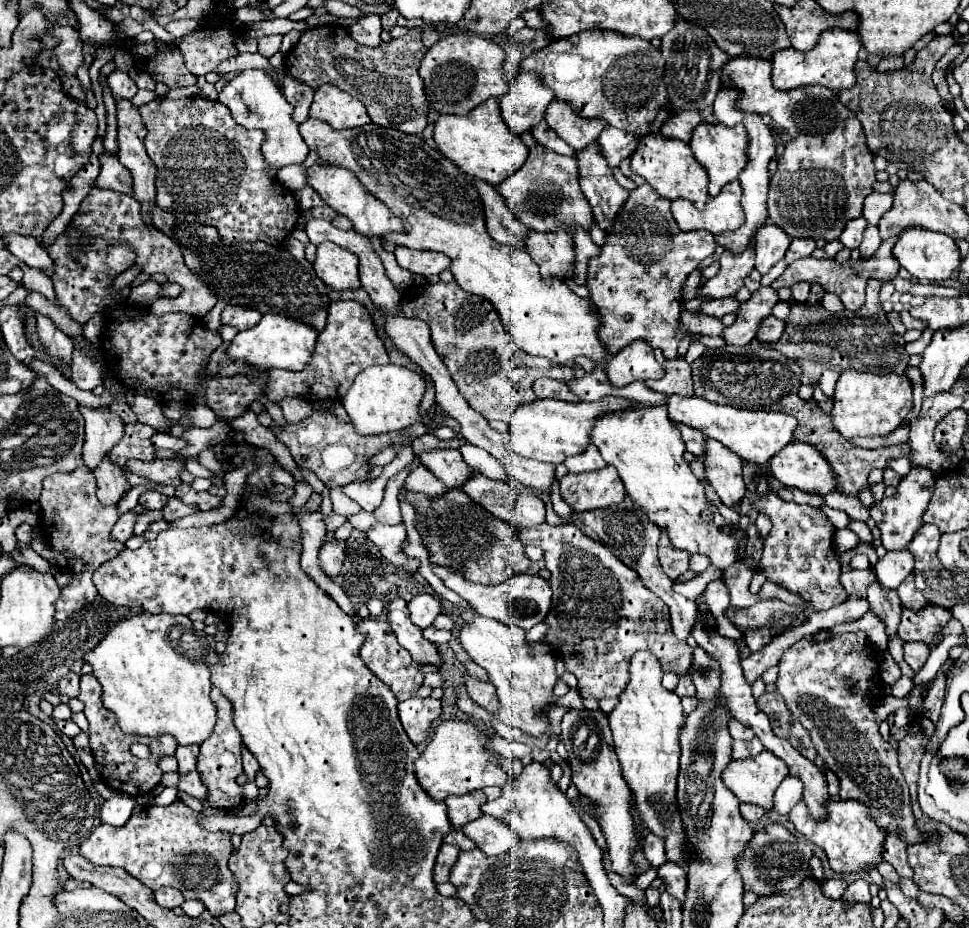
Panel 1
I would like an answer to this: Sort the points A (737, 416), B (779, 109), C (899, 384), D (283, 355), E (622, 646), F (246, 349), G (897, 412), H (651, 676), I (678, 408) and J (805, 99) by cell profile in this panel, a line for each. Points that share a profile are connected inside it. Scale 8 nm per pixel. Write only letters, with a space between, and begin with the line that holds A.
A I
B J
C G
D F
E
H

